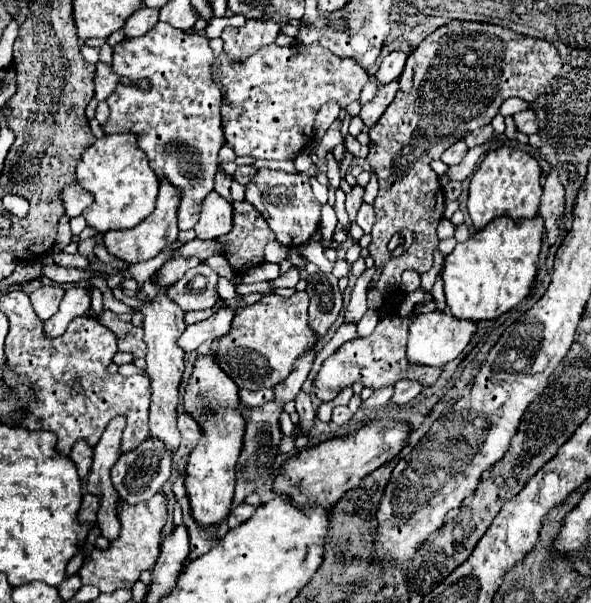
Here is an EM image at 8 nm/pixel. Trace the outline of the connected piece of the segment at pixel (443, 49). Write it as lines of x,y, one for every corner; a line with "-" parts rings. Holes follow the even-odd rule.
453,20
429,34
409,54
399,76
401,86
395,100
369,130
375,146
369,150
367,162
377,174
379,192
373,202
377,222
367,248
375,270
381,272
375,284
379,292
399,290
405,270
423,274
433,264
433,250
439,244
437,224
443,218
445,196
439,176
431,170
429,162
439,160
449,146
469,132
489,124
507,98
517,96
531,102
531,98
543,94
559,70
561,58
553,44
481,22
-
403,228
413,232
413,242
395,258
387,242

